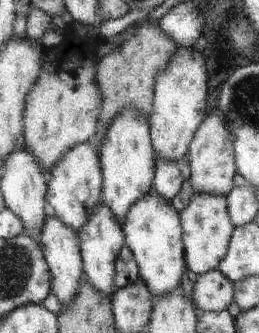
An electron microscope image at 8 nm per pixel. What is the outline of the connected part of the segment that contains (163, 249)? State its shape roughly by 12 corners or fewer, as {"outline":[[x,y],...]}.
{"outline":[[157,190],[124,219],[127,246],[155,296],[180,288],[182,217]]}

